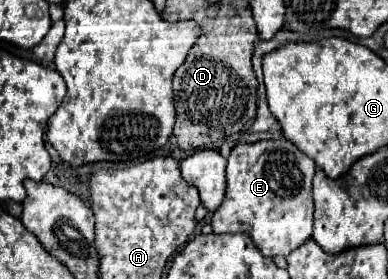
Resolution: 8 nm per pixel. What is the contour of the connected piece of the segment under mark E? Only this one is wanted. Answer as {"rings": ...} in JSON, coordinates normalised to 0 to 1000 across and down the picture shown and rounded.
{"rings":[[[737,495],[716,502],[670,502],[655,516],[608,516],[588,559],[582,638],[588,674],[577,724],[546,774],[552,839],[634,839],[649,853],[655,882],[680,918],[737,918],[747,896],[763,896],[778,860],[804,846],[804,638],[814,616],[814,588],[799,559],[789,559],[768,523],[758,523]]]}

